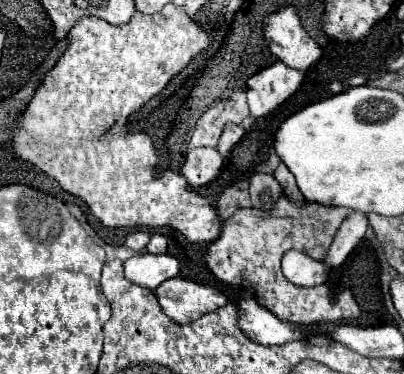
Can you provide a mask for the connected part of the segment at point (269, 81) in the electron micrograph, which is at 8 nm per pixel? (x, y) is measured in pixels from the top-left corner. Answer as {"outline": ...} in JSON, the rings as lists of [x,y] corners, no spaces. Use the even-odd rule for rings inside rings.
{"outline":[[[274,62],[272,66],[260,70],[248,78],[248,108],[254,118],[266,116],[286,102],[292,94],[300,90],[306,82],[306,70],[294,70],[284,62]]]}

